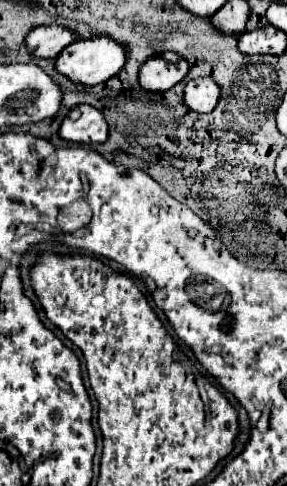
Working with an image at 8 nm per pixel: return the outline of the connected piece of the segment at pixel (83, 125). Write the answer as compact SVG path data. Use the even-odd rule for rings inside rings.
M74 105L70 115L64 117L58 135L74 143L104 143L108 137L108 125L98 109L90 105Z

